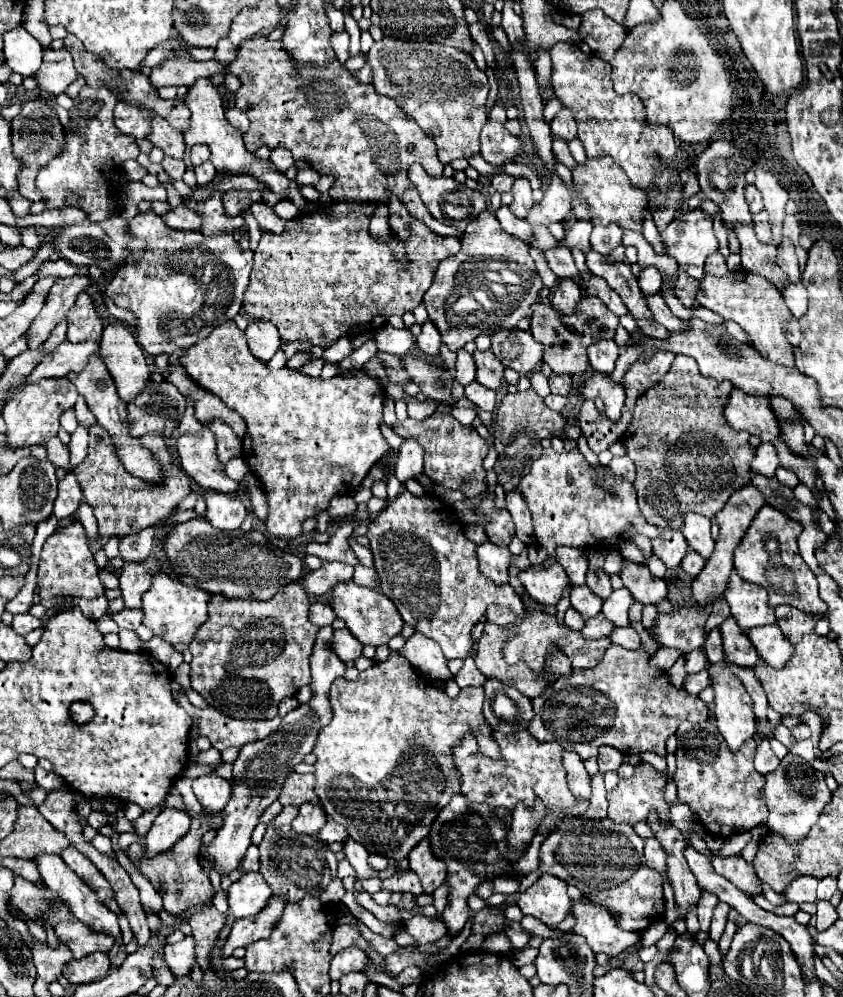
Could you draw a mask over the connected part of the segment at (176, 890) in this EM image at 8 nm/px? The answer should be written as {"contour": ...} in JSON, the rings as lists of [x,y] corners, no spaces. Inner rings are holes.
{"contour":[[[193,820],[189,832],[181,840],[177,840],[177,844],[173,844],[173,848],[169,852],[163,852],[161,856],[145,858],[145,846],[139,842],[131,844],[125,850],[125,854],[133,862],[133,866],[139,868],[139,872],[145,878],[149,878],[149,882],[155,888],[165,890],[163,892],[163,904],[165,904],[165,910],[173,916],[181,916],[189,906],[197,906],[201,900],[205,902],[207,898],[211,898],[215,894],[215,889],[209,880],[209,876],[207,876],[207,872],[199,866],[199,860],[197,860],[197,854],[201,848],[201,838],[213,826],[215,826],[213,820]]]}

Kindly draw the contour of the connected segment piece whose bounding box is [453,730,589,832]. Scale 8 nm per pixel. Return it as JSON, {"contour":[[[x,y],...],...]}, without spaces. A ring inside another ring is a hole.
{"contour":[[[527,730],[515,732],[511,736],[505,736],[501,732],[493,732],[493,738],[501,746],[501,760],[491,760],[483,756],[477,748],[475,736],[465,734],[461,746],[453,748],[455,766],[461,774],[461,792],[467,796],[467,802],[489,802],[491,806],[503,806],[507,810],[513,810],[517,800],[525,802],[525,806],[533,808],[533,800],[541,798],[549,806],[549,814],[541,820],[537,832],[547,832],[549,826],[565,816],[565,814],[585,814],[589,800],[577,800],[567,782],[565,782],[565,768],[563,768],[563,748],[561,744],[549,744],[539,742],[529,736]]]}

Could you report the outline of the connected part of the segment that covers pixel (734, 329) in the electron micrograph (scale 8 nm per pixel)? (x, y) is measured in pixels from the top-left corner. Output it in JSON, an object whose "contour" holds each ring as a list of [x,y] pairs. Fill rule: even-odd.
{"contour":[[[723,322],[723,326],[727,328],[729,336],[733,336],[735,340],[738,340],[741,343],[751,344],[751,342],[749,342],[747,334],[745,334],[745,332],[743,332],[743,330],[741,330],[741,328],[739,328],[739,326],[735,324],[735,322]]]}

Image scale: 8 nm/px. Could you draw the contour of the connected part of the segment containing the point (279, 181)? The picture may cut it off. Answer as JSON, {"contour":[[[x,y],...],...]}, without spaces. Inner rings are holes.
{"contour":[[[209,78],[197,80],[189,88],[189,96],[185,98],[185,106],[191,110],[191,122],[189,128],[183,132],[187,146],[193,144],[207,144],[211,148],[211,162],[219,172],[233,172],[233,174],[245,174],[251,176],[267,186],[267,190],[281,194],[285,200],[293,202],[297,208],[305,204],[305,198],[301,194],[301,184],[297,180],[289,180],[285,172],[277,172],[273,164],[269,164],[269,158],[259,158],[255,152],[249,152],[243,142],[243,134],[233,128],[225,116],[223,116],[223,104],[221,96],[217,94],[217,88],[209,82]]]}

